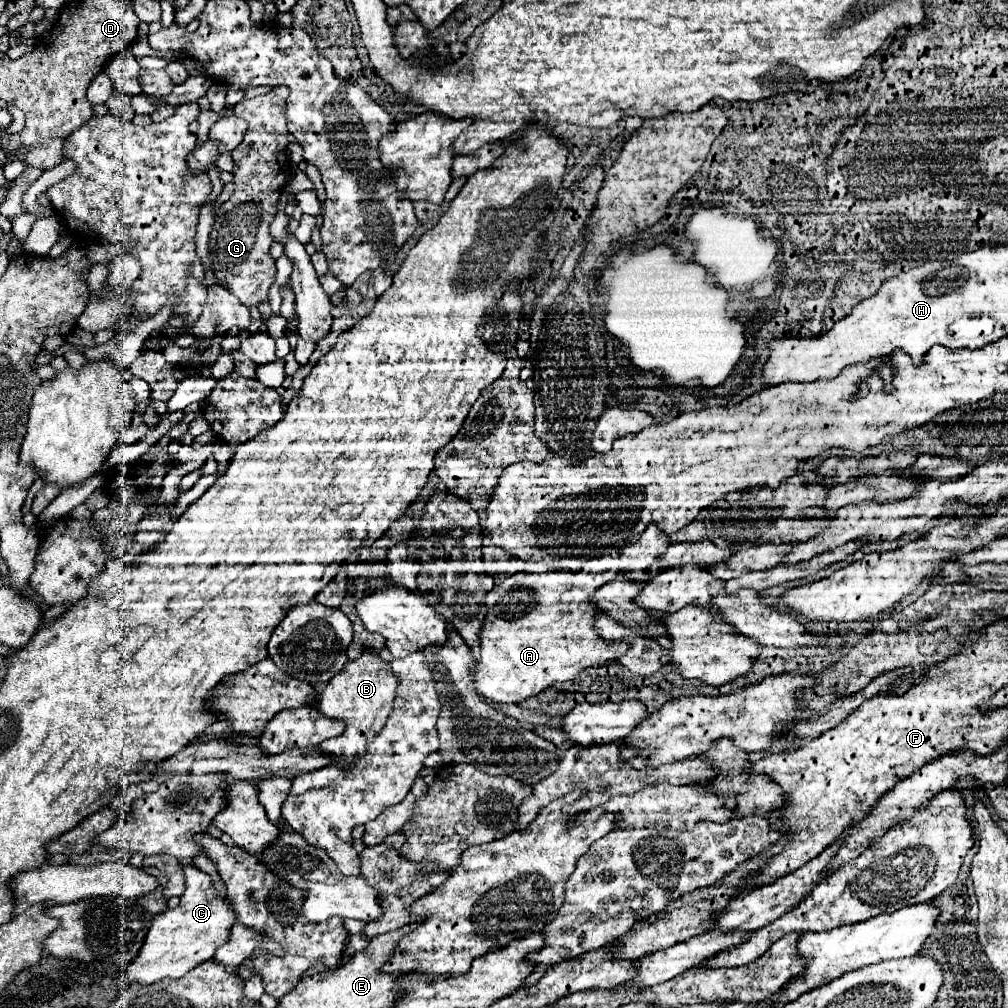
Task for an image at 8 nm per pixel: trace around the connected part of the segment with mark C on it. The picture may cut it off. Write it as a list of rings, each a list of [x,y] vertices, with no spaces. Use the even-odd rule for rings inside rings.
[[[185,864],[183,874],[185,892],[181,896],[181,904],[175,910],[165,910],[153,916],[141,952],[137,952],[137,956],[125,966],[125,978],[129,982],[153,984],[167,976],[181,978],[197,964],[211,960],[219,944],[227,940],[229,928],[235,924],[235,912],[225,894],[215,890],[209,874],[201,872],[193,864]]]

